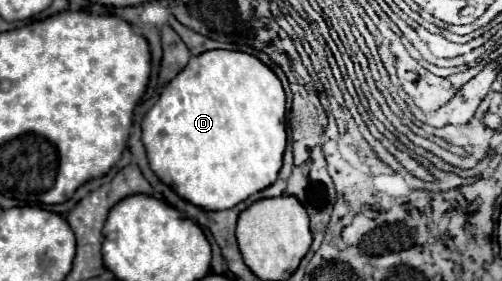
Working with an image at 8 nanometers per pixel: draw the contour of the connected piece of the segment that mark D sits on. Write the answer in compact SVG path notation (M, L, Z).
M218 49L218 51L206 51L206 53L198 55L198 57L192 57L188 61L188 65L162 89L158 103L142 119L142 143L146 147L150 169L174 193L178 193L188 203L192 203L192 205L196 205L200 209L206 209L206 211L230 209L230 207L238 205L240 201L248 199L250 195L270 187L276 181L278 171L282 169L282 155L284 155L284 147L286 147L286 95L284 95L284 89L280 85L280 79L262 61L258 61L256 57L252 57L248 53Z

